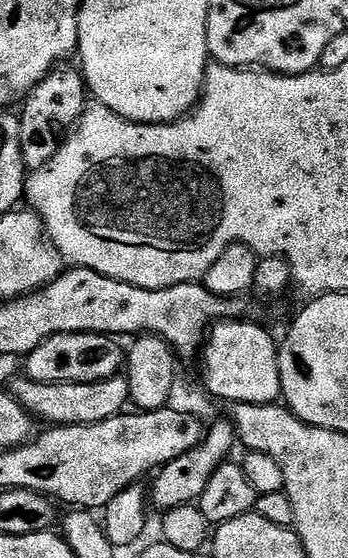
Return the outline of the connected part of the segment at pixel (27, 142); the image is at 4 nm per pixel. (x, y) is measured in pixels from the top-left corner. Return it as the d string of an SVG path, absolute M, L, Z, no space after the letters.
M60 66L50 72L33 91L27 95L18 113L21 126L21 158L28 173L44 168L57 154L57 150L67 139L67 133L83 117L83 109L89 103L89 93L82 71L75 72L71 66Z

